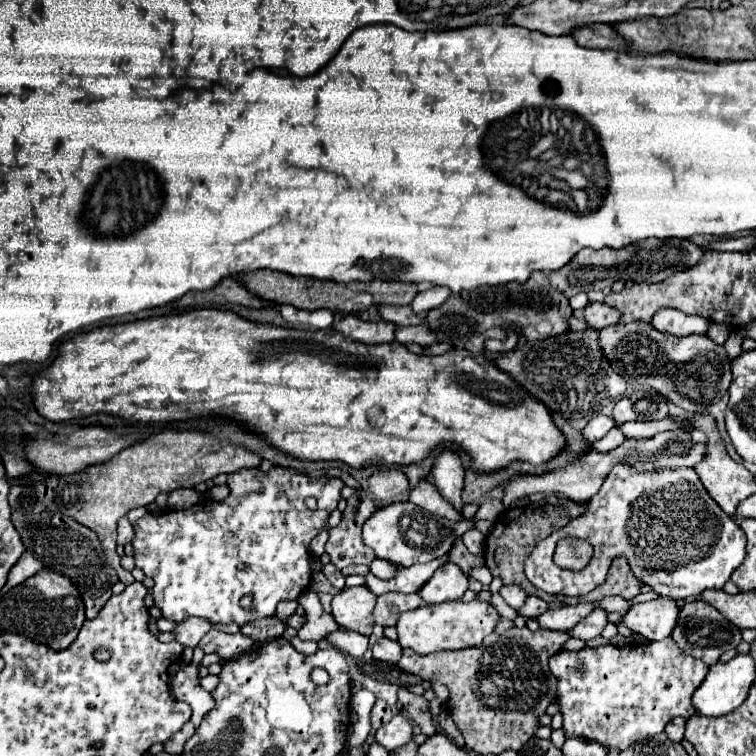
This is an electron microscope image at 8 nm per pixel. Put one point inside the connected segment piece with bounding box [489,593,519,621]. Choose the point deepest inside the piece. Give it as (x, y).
(506, 611)

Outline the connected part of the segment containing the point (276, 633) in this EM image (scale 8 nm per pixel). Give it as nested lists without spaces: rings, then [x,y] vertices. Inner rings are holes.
[[[265,618],[263,620],[263,624],[249,624],[249,626],[243,626],[241,628],[241,632],[243,634],[247,634],[249,638],[257,638],[257,640],[261,640],[261,642],[267,642],[267,638],[269,640],[273,640],[273,638],[279,638],[279,636],[283,636],[283,632],[285,632],[285,624],[279,620],[279,618]]]

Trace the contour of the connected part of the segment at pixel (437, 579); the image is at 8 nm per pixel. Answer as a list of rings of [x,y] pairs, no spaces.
[[[445,562],[435,570],[429,582],[417,592],[425,604],[441,604],[449,600],[461,600],[469,588],[467,576],[453,562]]]

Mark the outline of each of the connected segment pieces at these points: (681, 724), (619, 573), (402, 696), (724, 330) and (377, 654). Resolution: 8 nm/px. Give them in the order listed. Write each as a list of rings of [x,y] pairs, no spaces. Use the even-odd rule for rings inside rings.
[[[673,718],[667,726],[665,726],[665,734],[667,734],[667,738],[669,740],[673,740],[673,742],[681,742],[683,740],[683,732],[685,732],[685,718]]]
[[[617,558],[615,568],[607,574],[605,584],[601,584],[593,592],[589,592],[589,602],[601,602],[603,598],[607,598],[611,594],[631,600],[639,594],[639,588],[641,588],[641,582],[631,574],[627,560]]]
[[[401,688],[397,694],[399,702],[405,706],[409,718],[421,728],[421,732],[425,736],[435,734],[435,724],[433,724],[433,714],[429,710],[429,702],[423,696],[415,696],[411,694],[407,688]]]
[[[711,322],[708,330],[708,336],[715,343],[723,345],[725,340],[730,336],[732,332],[732,326],[723,323]]]
[[[389,638],[377,640],[371,650],[373,650],[373,658],[375,658],[375,660],[391,662],[391,664],[397,664],[399,658],[401,658],[401,652],[403,652],[403,648],[399,646],[399,642],[389,640]]]

